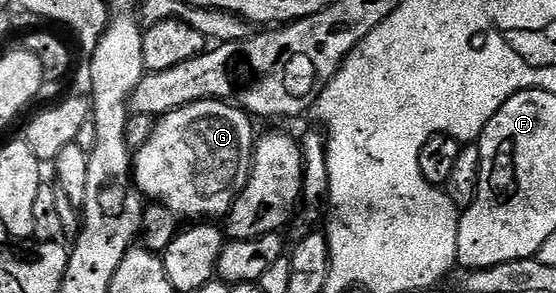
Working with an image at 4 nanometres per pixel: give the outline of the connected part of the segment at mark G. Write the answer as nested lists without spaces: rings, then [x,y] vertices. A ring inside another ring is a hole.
[[[205,98],[201,102],[192,102],[183,108],[173,110],[170,114],[160,115],[151,132],[151,140],[147,140],[147,144],[143,144],[143,148],[139,148],[133,156],[133,180],[137,183],[138,190],[150,203],[170,210],[173,217],[178,220],[184,220],[184,218],[193,218],[189,220],[217,220],[220,214],[221,217],[228,215],[230,208],[233,207],[233,202],[241,195],[243,188],[247,188],[249,177],[253,171],[253,148],[255,145],[253,125],[255,125],[254,119],[244,110],[240,110],[238,106],[227,102],[219,102],[216,98]]]

